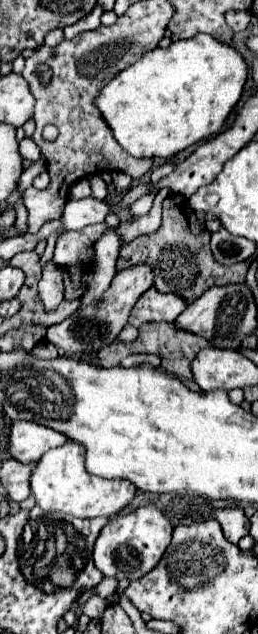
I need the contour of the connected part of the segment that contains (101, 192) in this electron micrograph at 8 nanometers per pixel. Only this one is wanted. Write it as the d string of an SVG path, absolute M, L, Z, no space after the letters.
M93 175L93 177L89 177L89 181L91 181L91 189L93 189L93 197L97 197L97 199L105 199L107 197L107 183L99 177L99 175Z

